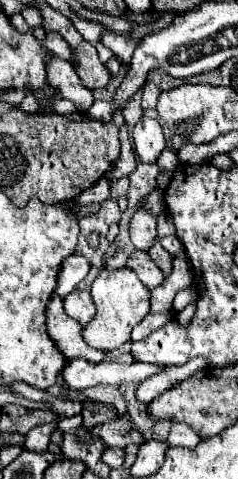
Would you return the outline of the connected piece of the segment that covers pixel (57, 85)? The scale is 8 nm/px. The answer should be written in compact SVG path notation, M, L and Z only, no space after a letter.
M49 55L45 63L47 71L47 85L53 89L51 99L41 99L39 101L39 113L53 113L53 103L61 99L71 99L75 105L79 105L83 111L87 111L93 105L93 93L81 85L81 79L77 77L73 65L69 61L63 61L59 57Z

